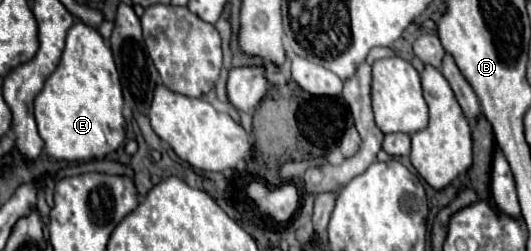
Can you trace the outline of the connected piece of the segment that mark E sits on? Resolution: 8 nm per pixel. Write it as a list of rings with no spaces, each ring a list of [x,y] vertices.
[[[77,22],[67,32],[61,62],[35,98],[35,120],[51,162],[103,158],[123,144],[125,118],[121,82],[113,54],[95,28]]]

